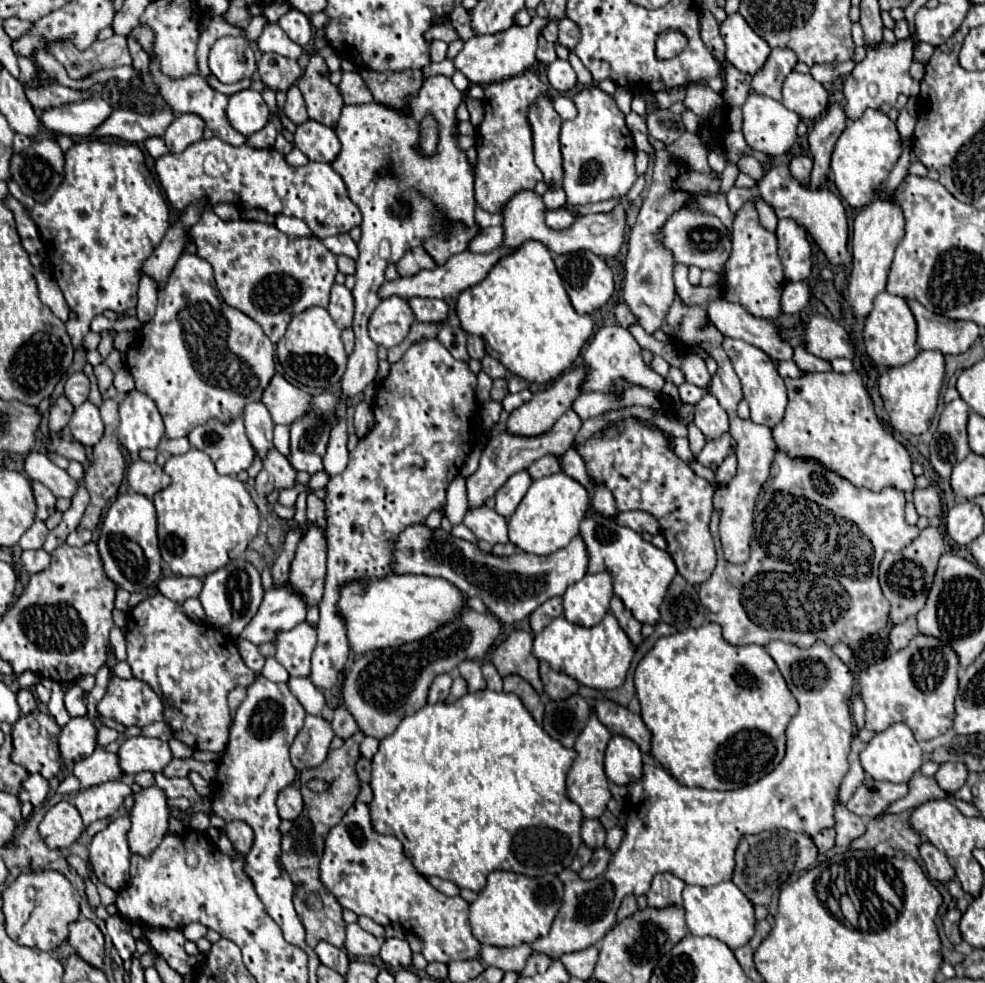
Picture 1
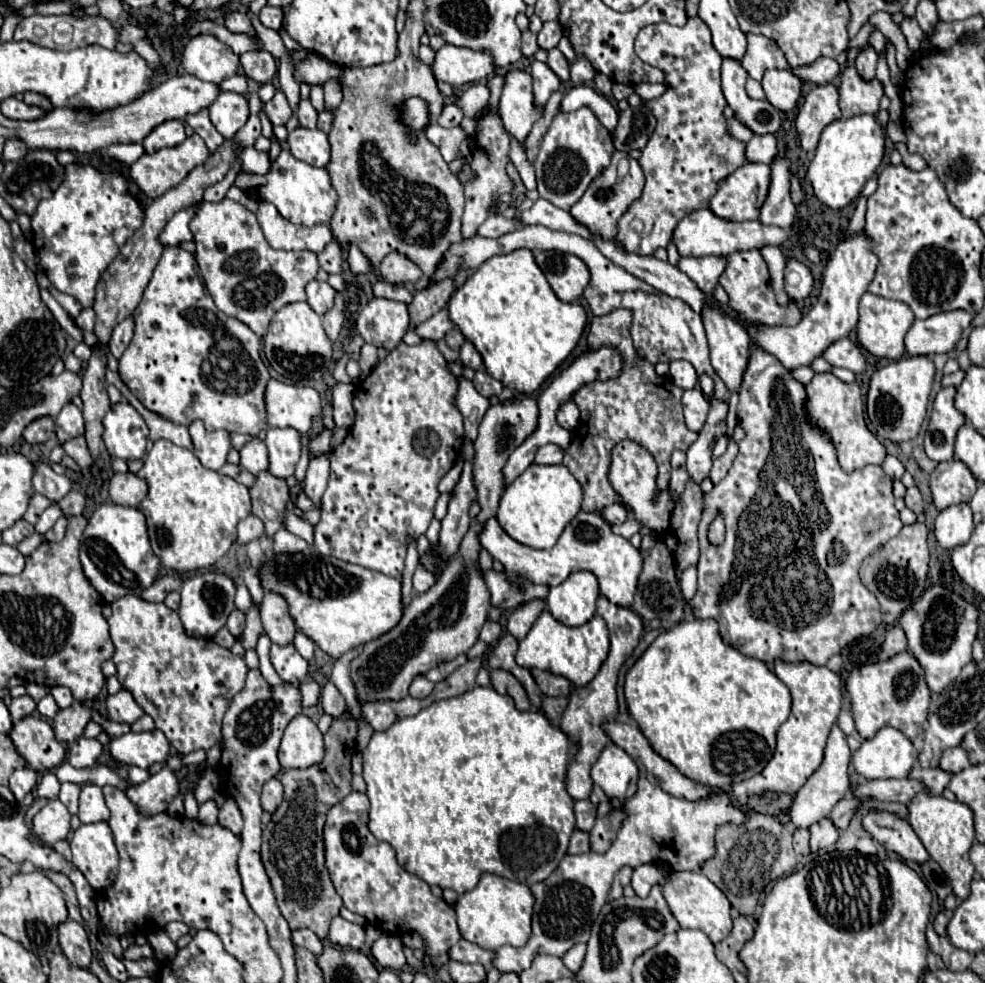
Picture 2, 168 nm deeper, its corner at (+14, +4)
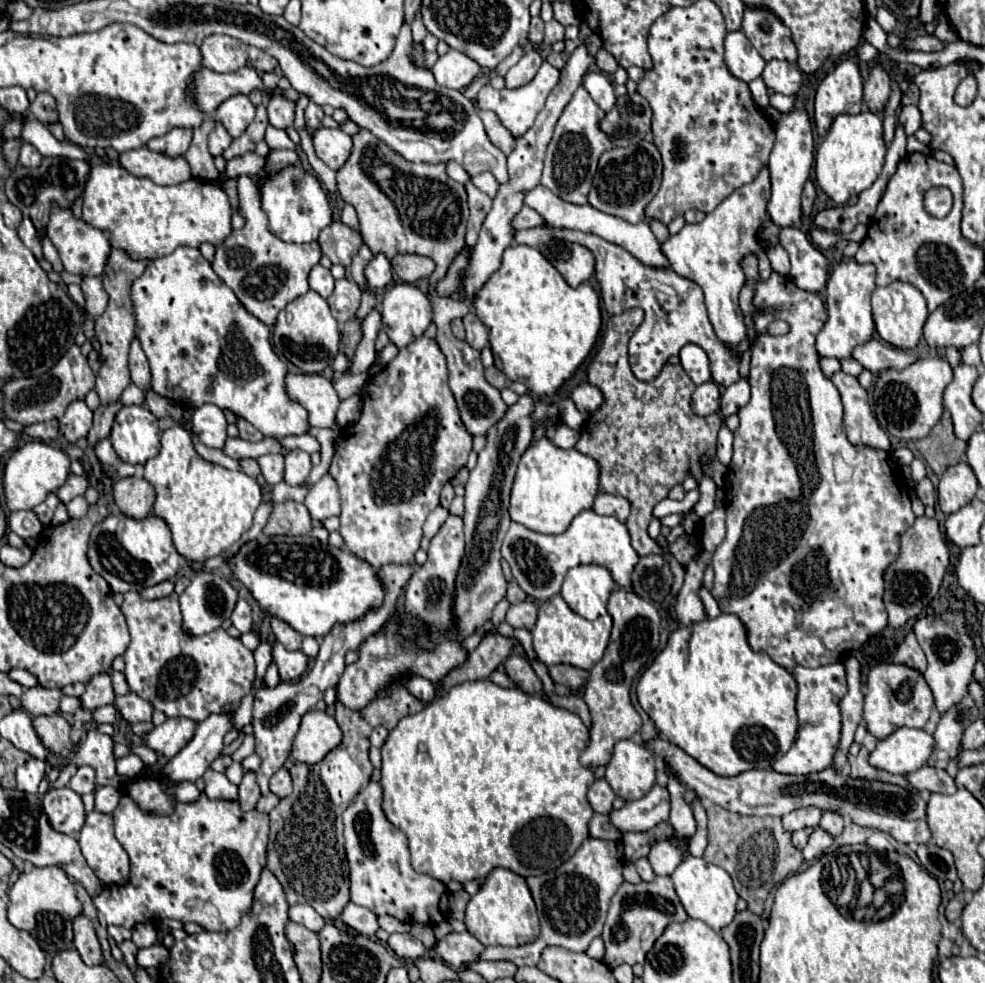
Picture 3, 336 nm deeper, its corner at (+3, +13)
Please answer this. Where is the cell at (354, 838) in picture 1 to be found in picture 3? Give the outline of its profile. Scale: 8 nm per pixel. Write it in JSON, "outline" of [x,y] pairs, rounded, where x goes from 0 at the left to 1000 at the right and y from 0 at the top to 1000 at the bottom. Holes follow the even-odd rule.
{"outline":[[[376,795],[347,827],[349,864],[355,882],[355,917],[382,931],[398,931],[412,939],[449,939],[455,933],[453,900],[418,884],[414,854],[392,833],[386,817],[388,801],[382,795]]]}

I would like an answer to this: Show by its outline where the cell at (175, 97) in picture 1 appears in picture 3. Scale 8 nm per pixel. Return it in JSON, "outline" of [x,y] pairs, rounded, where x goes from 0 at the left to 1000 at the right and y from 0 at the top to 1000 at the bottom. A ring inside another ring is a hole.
{"outline":[[[219,125],[219,131],[213,135],[213,139],[211,139],[211,150],[213,150],[213,156],[219,160],[219,158],[223,158],[231,148],[236,145],[236,139],[234,139],[234,135],[227,131],[227,127],[225,125]]]}

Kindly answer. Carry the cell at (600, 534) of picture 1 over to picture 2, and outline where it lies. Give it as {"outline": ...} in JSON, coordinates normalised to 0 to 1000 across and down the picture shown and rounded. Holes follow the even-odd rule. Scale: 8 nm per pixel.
{"outline":[[[588,521],[572,539],[572,543],[568,545],[565,553],[557,560],[543,560],[537,555],[527,553],[525,549],[521,549],[503,527],[498,527],[490,541],[488,541],[488,555],[511,574],[513,584],[519,592],[519,596],[529,598],[533,592],[539,594],[553,594],[553,596],[565,596],[570,594],[580,582],[586,580],[598,580],[606,586],[608,590],[608,598],[610,604],[616,606],[618,612],[626,614],[626,616],[635,616],[639,619],[643,614],[643,606],[647,600],[647,588],[649,582],[653,578],[653,566],[647,557],[641,555],[639,549],[626,545],[620,541],[620,535],[604,521]]]}

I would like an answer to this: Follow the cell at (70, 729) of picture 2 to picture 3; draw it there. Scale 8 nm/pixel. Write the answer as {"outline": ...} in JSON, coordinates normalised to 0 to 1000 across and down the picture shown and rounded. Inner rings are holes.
{"outline":[[[97,687],[89,697],[85,707],[81,709],[81,715],[85,721],[97,723],[99,719],[112,717],[118,711],[116,701],[114,701],[114,693],[112,687]]]}

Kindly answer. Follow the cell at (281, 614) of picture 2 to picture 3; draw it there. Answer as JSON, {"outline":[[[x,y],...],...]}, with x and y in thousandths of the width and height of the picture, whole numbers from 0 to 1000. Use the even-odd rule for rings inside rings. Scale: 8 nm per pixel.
{"outline":[[[276,628],[276,642],[280,646],[280,652],[284,652],[290,660],[305,660],[307,658],[307,646],[301,644],[290,632]]]}

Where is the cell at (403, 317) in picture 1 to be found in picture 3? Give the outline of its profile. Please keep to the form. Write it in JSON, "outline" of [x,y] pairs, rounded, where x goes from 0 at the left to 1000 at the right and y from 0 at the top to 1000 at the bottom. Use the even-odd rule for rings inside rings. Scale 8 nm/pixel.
{"outline":[[[406,288],[392,296],[386,320],[396,347],[402,353],[412,353],[439,329],[439,310],[424,292]]]}

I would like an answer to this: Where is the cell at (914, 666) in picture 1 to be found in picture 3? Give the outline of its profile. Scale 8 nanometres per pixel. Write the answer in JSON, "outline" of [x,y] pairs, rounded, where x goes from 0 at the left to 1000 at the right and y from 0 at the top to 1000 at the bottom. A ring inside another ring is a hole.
{"outline":[[[893,674],[885,679],[879,691],[879,701],[881,703],[877,709],[877,731],[881,744],[891,752],[902,750],[902,746],[906,746],[910,740],[938,740],[948,719],[948,707],[938,687],[922,677]]]}

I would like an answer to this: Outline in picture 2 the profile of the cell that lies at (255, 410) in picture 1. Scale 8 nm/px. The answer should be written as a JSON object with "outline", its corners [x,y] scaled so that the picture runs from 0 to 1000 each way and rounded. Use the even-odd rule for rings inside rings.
{"outline":[[[257,448],[245,458],[245,476],[255,480],[257,484],[269,480],[273,476],[273,466],[271,466],[271,454],[265,448]]]}

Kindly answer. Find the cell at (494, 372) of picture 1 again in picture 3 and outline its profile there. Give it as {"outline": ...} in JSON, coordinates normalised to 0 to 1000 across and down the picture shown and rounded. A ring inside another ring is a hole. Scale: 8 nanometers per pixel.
{"outline":[[[475,318],[469,327],[473,333],[473,347],[477,349],[477,353],[481,353],[485,357],[493,355],[497,349],[495,349],[495,339],[493,339],[491,331],[487,329],[487,325],[481,318]]]}

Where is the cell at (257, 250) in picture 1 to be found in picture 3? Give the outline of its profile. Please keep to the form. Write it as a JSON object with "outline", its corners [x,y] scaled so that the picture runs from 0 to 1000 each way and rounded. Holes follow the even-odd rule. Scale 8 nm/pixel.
{"outline":[[[254,180],[242,182],[242,217],[248,221],[248,231],[238,233],[221,251],[215,274],[238,296],[242,306],[252,318],[262,322],[272,333],[278,331],[280,320],[301,302],[313,298],[313,278],[325,268],[327,255],[321,245],[317,247],[290,247],[272,233],[272,221],[266,215],[264,192]]]}

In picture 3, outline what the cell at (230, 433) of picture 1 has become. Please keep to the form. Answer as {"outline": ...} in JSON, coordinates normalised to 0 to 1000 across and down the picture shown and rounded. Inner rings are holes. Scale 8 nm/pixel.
{"outline":[[[219,412],[201,414],[195,422],[195,434],[207,453],[211,453],[213,457],[227,457],[227,451],[231,447],[229,443],[231,428],[223,414]]]}

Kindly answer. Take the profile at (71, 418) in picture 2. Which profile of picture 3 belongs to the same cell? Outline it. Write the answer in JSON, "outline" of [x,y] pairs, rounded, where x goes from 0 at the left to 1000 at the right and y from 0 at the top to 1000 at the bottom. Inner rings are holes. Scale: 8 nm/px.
{"outline":[[[83,406],[71,410],[65,424],[61,426],[61,438],[65,440],[65,445],[71,451],[75,451],[77,447],[87,445],[91,434],[93,434],[93,418],[89,416],[89,412]]]}

